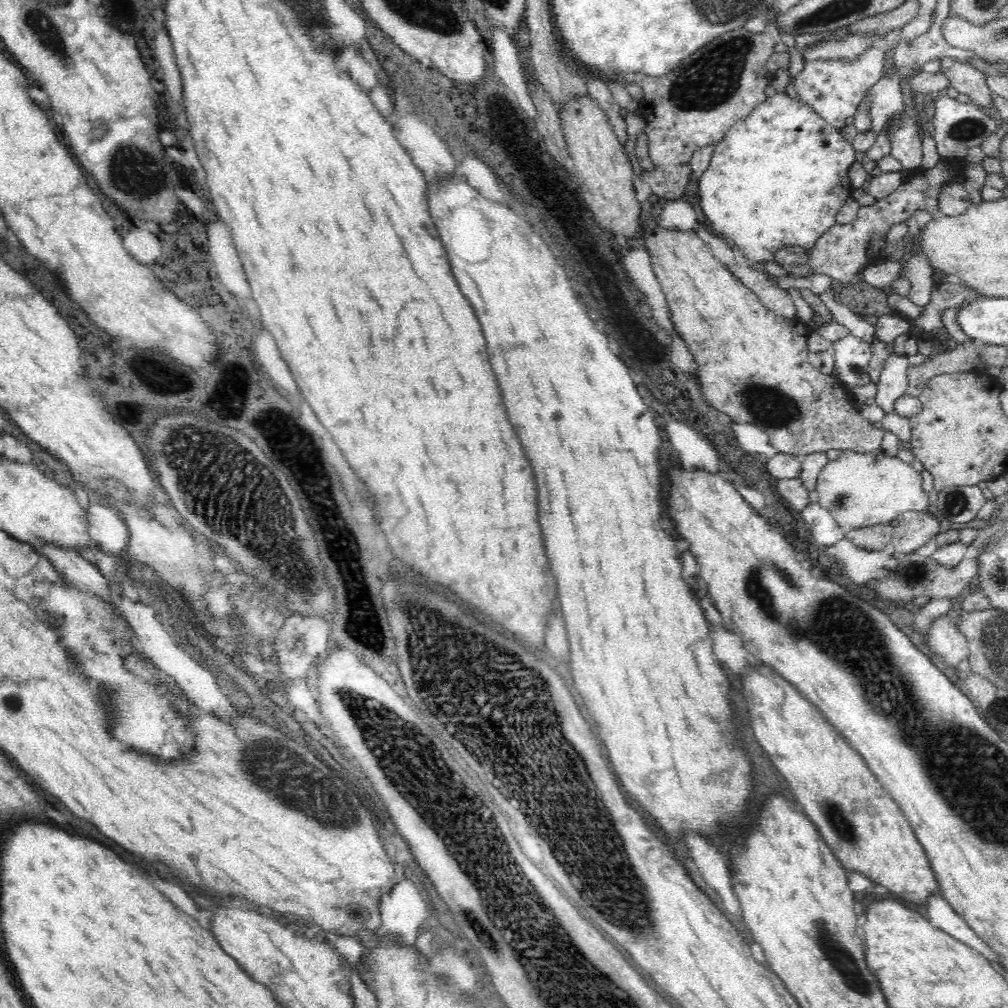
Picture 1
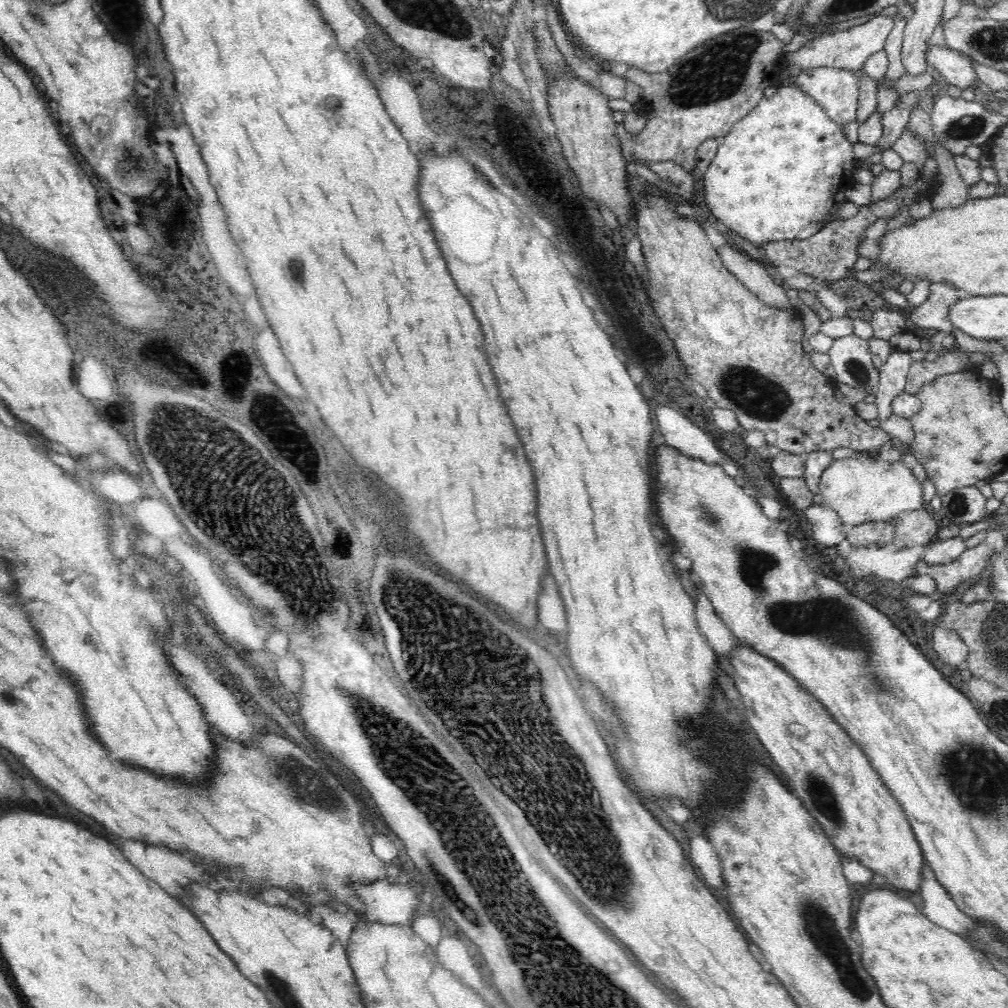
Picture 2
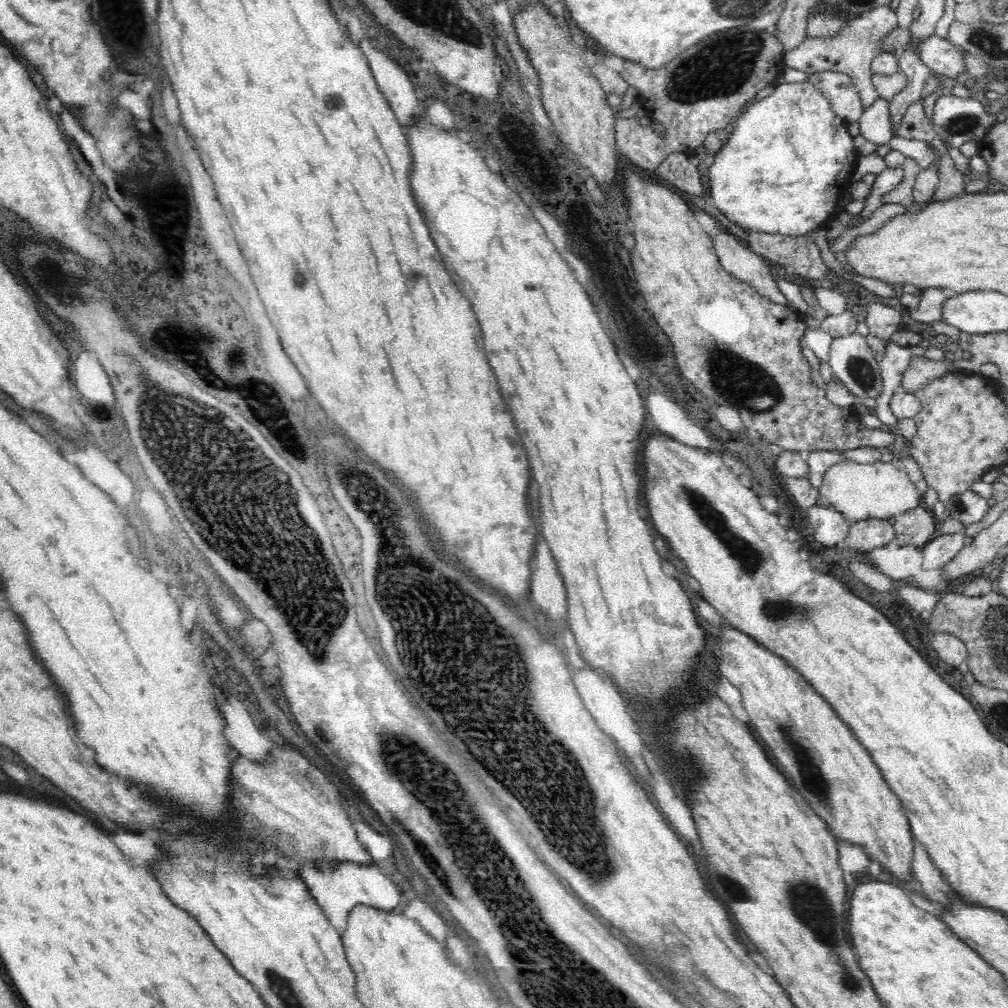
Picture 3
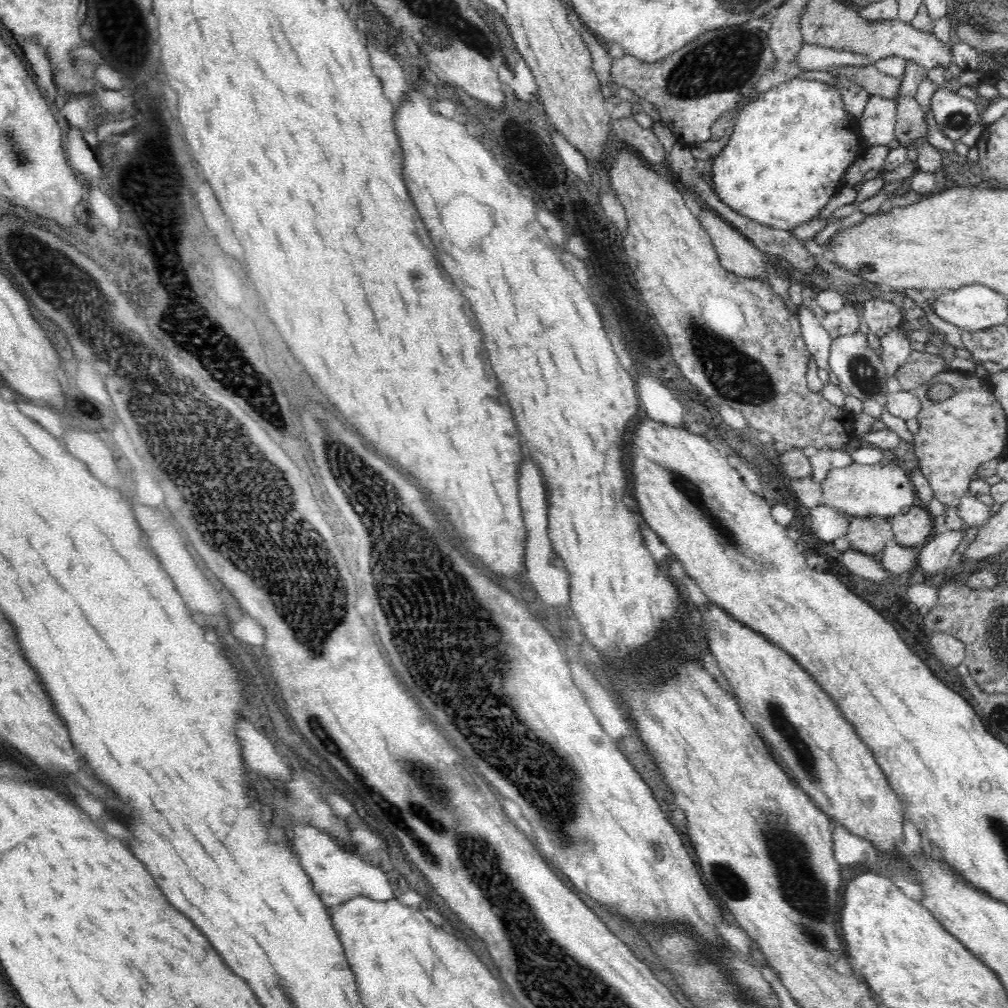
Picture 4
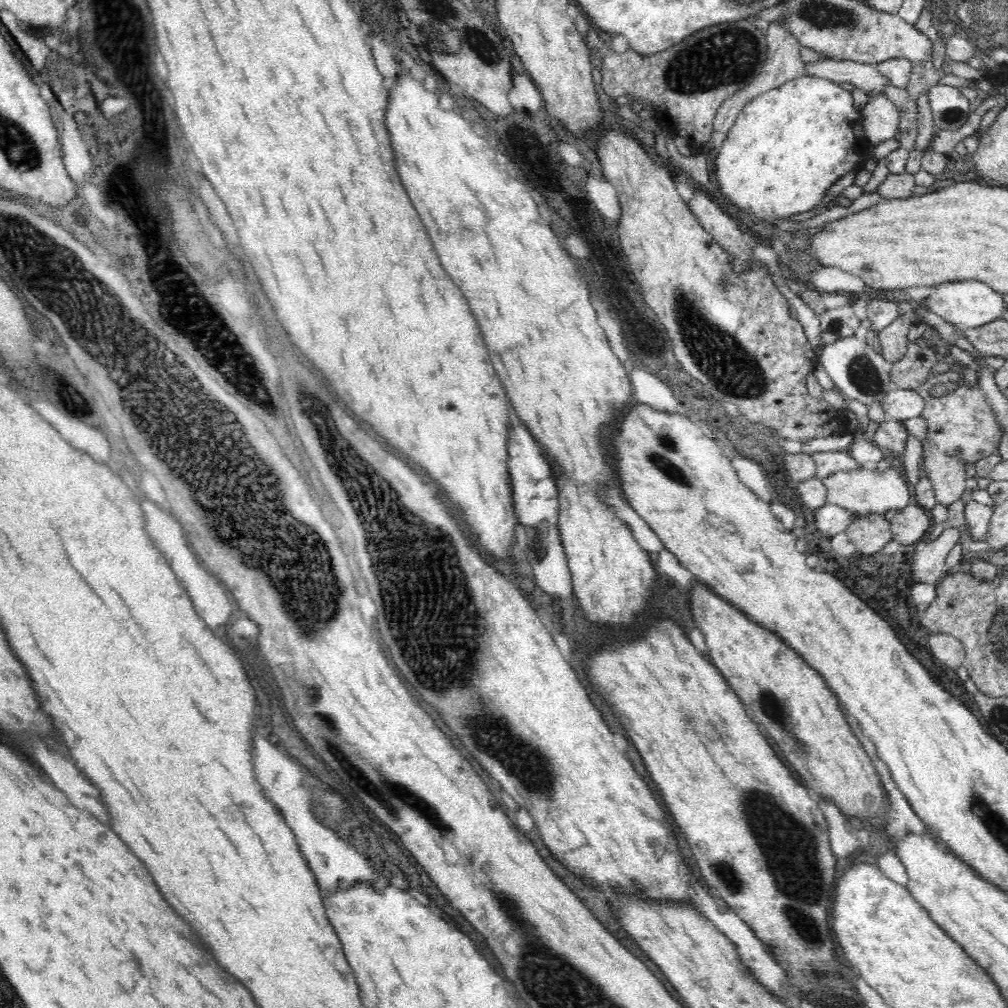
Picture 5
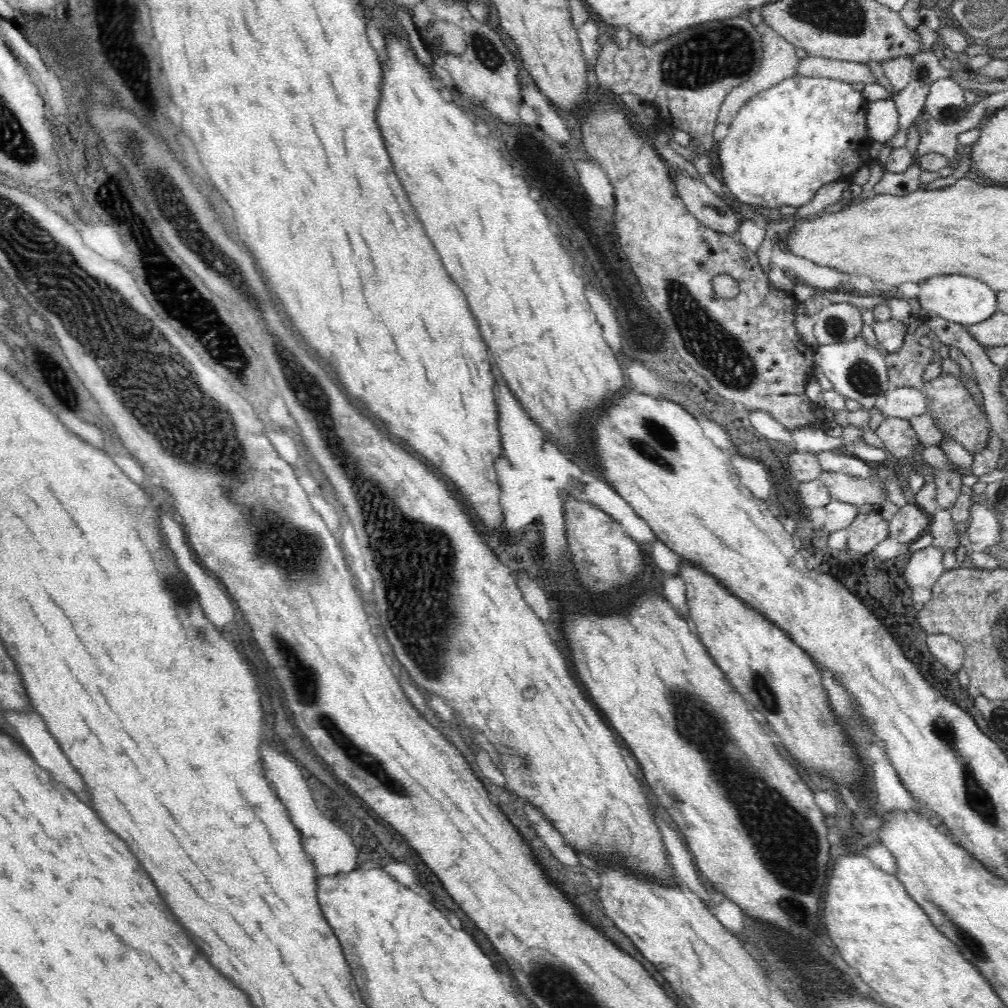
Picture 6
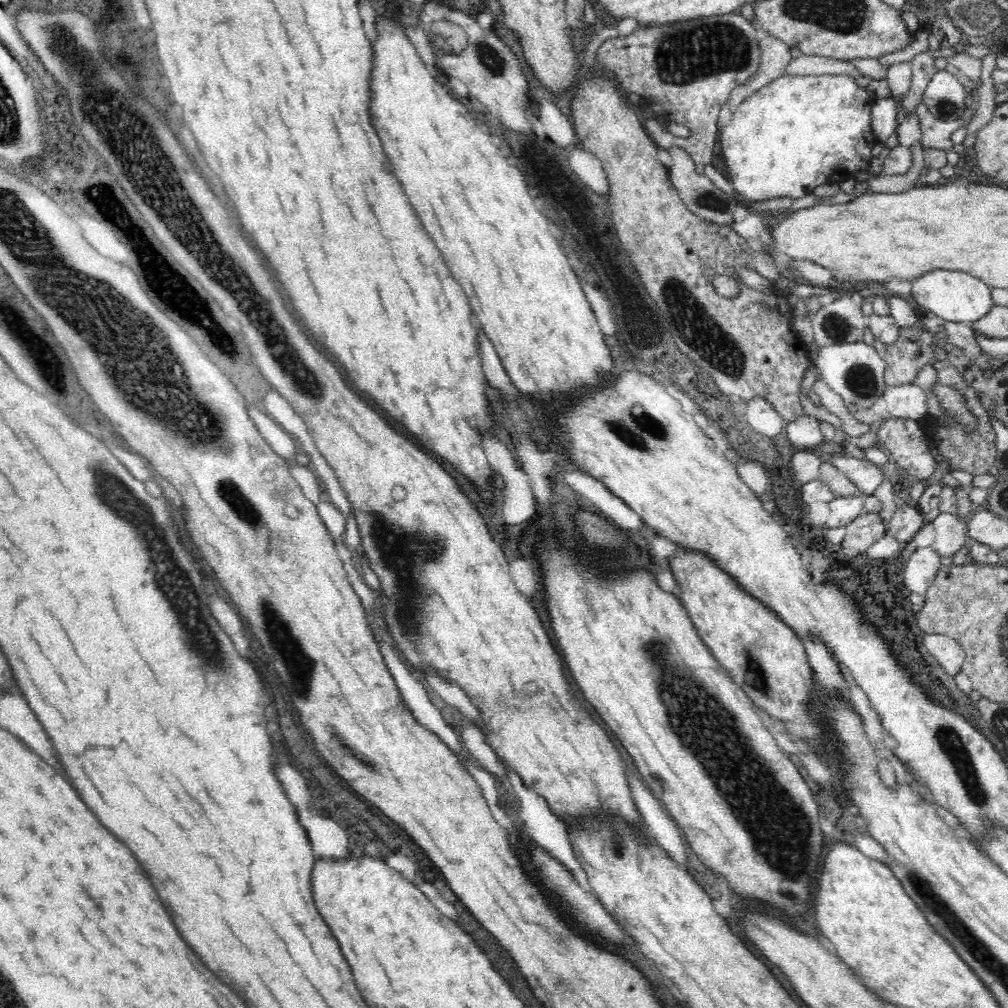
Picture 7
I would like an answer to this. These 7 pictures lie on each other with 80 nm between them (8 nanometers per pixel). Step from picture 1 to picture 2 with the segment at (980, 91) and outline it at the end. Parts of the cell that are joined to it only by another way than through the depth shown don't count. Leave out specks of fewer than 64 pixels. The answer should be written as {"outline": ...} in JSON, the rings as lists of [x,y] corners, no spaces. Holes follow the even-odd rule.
{"outline":[[[934,45],[927,50],[925,57],[931,69],[938,70],[941,78],[949,84],[959,86],[962,90],[968,86],[974,90],[985,89],[977,77],[972,60],[960,51]]]}

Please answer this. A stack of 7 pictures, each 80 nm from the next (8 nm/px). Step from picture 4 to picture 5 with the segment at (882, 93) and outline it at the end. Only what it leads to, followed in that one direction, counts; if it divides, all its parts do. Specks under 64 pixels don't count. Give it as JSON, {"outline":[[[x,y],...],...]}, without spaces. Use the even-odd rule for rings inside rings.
{"outline":[[[820,59],[805,64],[806,75],[830,80],[832,82],[849,82],[867,92],[875,91],[882,94],[883,88],[889,85],[876,64],[860,63],[853,60]]]}

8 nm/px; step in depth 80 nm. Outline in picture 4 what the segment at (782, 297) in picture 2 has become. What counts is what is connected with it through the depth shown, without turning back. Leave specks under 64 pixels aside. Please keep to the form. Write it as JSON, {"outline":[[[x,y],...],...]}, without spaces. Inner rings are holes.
{"outline":[[[702,202],[700,205],[699,221],[710,235],[722,267],[736,276],[762,277],[769,283],[766,267],[760,259],[761,252],[756,246],[710,207]]]}

